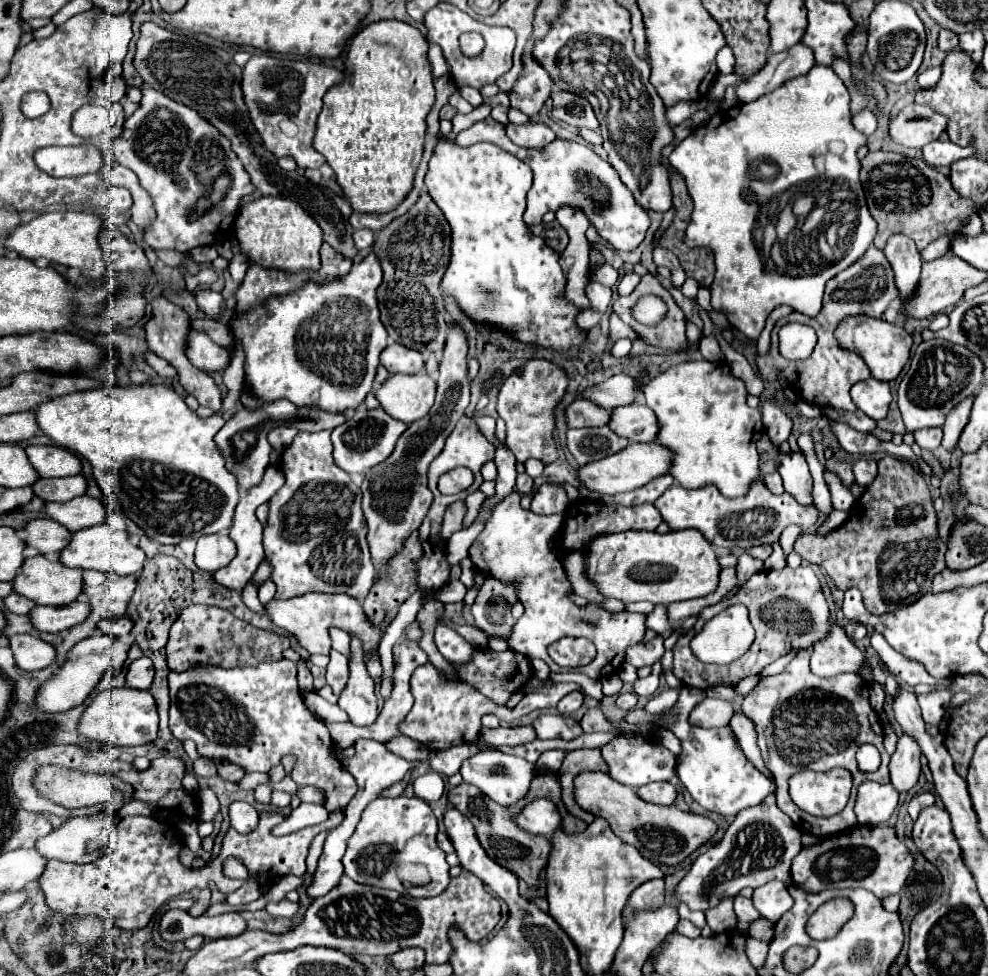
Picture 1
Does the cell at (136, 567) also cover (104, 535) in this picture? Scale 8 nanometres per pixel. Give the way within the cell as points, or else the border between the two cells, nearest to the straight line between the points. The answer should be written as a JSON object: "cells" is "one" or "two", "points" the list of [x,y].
{"cells":"one","points":[[113,554]]}

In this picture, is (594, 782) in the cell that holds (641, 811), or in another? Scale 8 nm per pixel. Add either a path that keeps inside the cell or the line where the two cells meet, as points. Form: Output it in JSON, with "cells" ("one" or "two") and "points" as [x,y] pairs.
{"cells":"one","points":[[619,796]]}

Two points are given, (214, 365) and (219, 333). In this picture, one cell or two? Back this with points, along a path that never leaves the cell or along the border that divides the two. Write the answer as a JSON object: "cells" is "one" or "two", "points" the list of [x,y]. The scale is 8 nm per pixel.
{"cells":"two","points":[[190,323],[198,331],[206,332],[214,343],[225,346]]}

